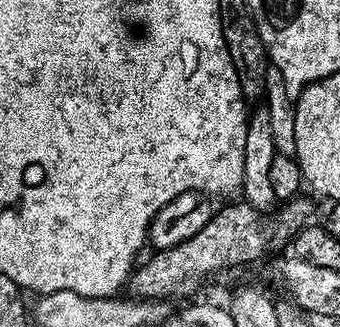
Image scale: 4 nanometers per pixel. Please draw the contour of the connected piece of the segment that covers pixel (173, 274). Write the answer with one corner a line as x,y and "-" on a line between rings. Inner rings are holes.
305,195
284,202
273,212
251,207
244,199
238,199
234,205
225,205
222,209
220,206
212,219
197,234
191,235
191,239
170,249
158,249
152,254
154,257
147,258
145,262
142,260
129,274
128,292
142,301
189,297
200,287
201,281
207,280
212,273
221,273
232,265
257,261
280,245
288,246
313,220
313,205

